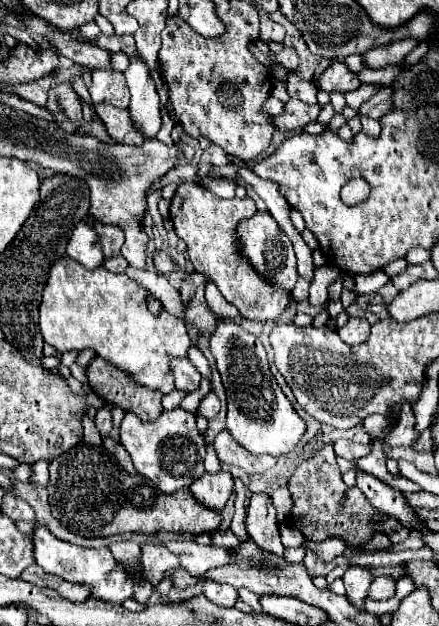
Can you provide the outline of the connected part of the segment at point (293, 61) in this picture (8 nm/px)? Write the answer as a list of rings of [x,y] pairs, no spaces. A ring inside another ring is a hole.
[[[283,47],[283,51],[273,53],[273,59],[277,65],[281,65],[283,69],[289,69],[289,71],[293,71],[299,63],[299,57],[297,57],[295,49],[291,49],[291,47]]]

